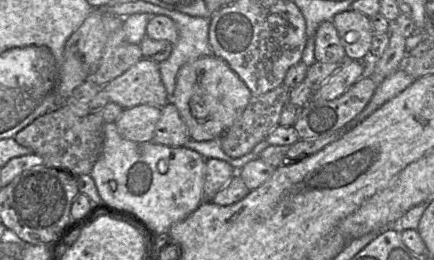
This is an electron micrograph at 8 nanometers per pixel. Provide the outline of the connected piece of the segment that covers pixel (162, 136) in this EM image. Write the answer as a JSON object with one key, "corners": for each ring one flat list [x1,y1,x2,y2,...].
{"corners":[[169,102,161,109,152,142,170,147,180,147,190,139,187,127,176,106]]}

